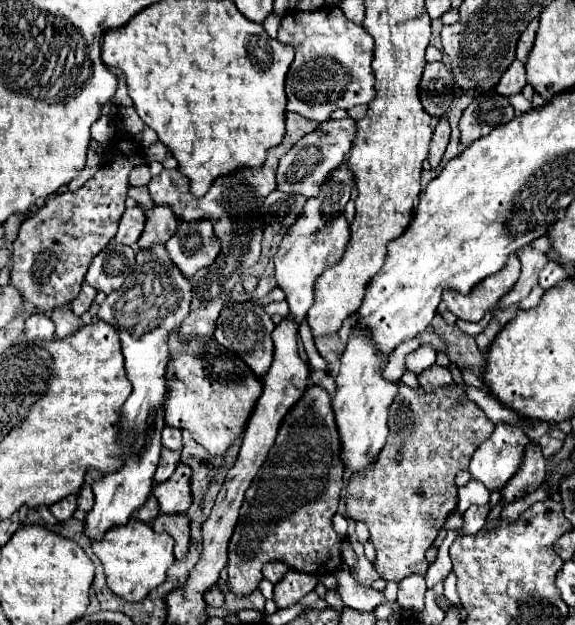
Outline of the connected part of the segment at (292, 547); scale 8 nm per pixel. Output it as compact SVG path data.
M320 385L308 387L298 405L284 417L268 461L260 467L246 491L246 499L240 509L240 521L228 547L228 589L232 593L244 597L256 591L262 579L262 567L268 561L286 561L292 569L312 575L332 573L342 563L340 553L344 539L332 529L332 517L338 509L342 491L342 477L344 463L340 459L340 439L334 423L334 411L330 407L330 397Z

